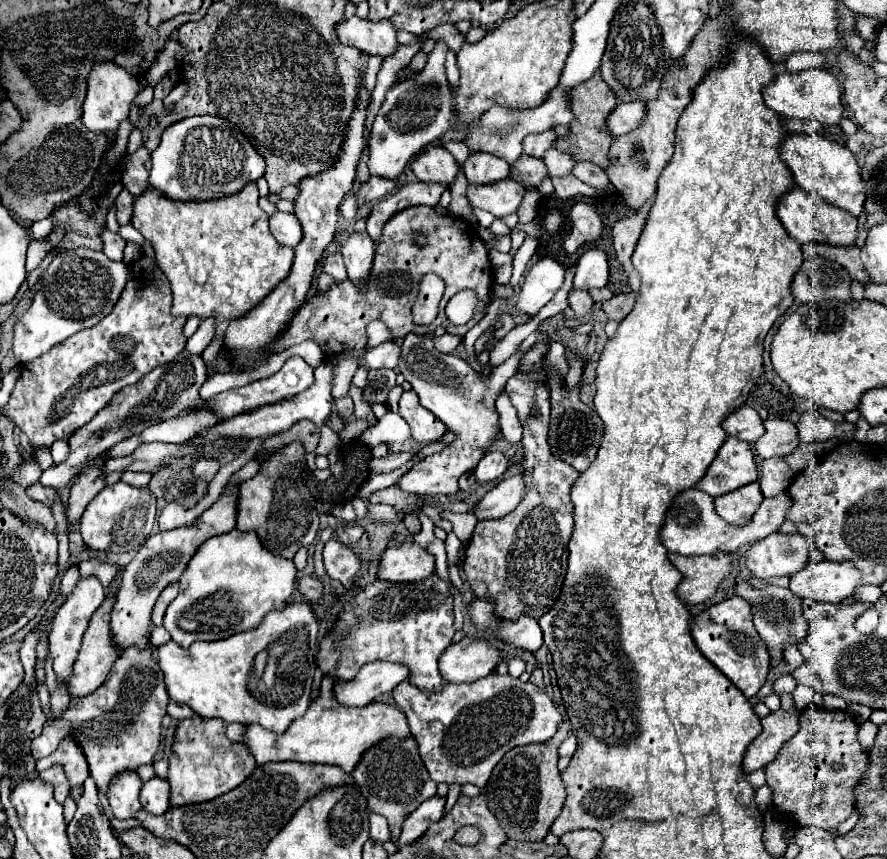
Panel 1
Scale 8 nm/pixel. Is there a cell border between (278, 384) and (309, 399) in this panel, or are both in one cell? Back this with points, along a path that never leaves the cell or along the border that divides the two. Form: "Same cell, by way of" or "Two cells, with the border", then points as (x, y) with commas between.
Two cells, with the border (249, 411), (266, 404), (273, 404), (300, 395), (300, 392), (304, 392), (305, 389), (310, 388), (314, 384), (315, 369)

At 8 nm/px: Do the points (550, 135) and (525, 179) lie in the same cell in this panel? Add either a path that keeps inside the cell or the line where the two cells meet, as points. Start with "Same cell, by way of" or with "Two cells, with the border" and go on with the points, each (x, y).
Two cells, with the border (523, 153), (529, 154), (534, 158), (542, 159)

